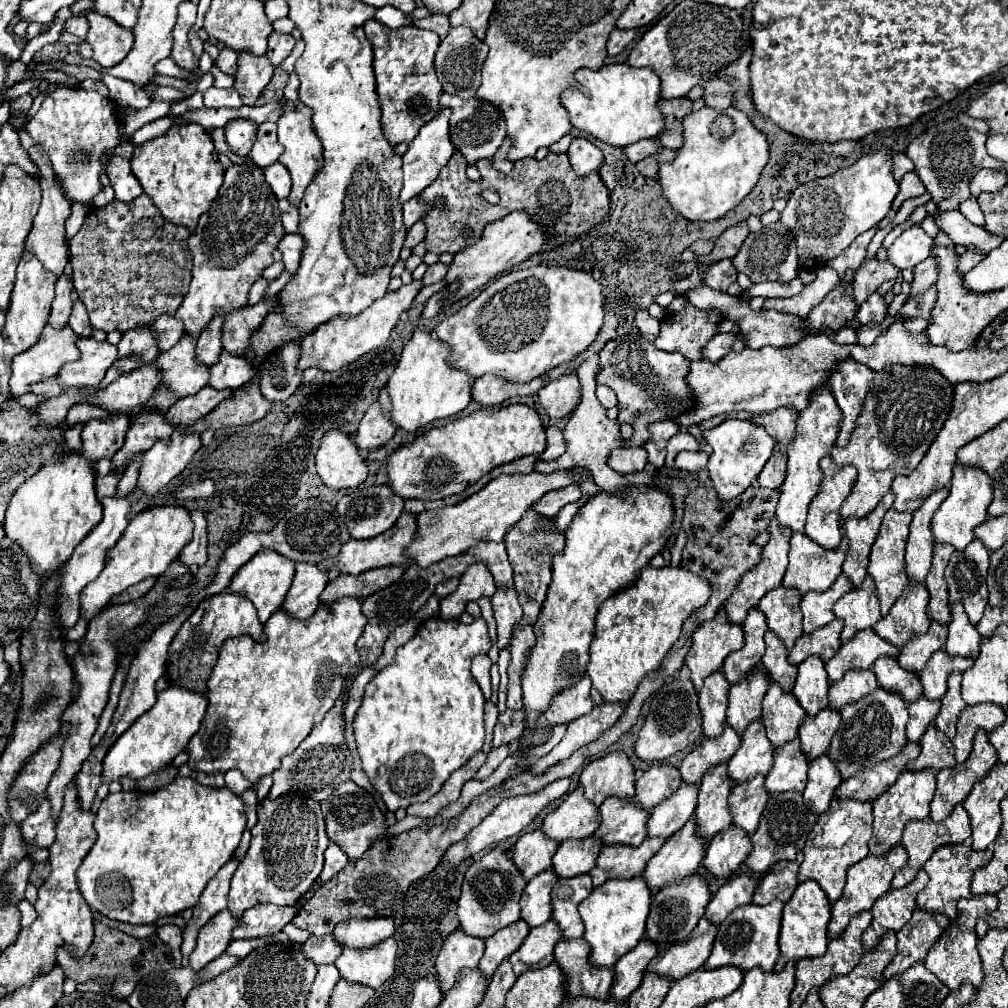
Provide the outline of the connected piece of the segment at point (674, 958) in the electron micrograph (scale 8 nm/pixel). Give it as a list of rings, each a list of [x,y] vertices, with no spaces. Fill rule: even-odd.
[[[703,917],[689,935],[689,939],[659,951],[659,955],[649,963],[647,971],[657,975],[667,975],[671,981],[685,977],[687,973],[703,967],[713,947],[715,935],[717,927]]]

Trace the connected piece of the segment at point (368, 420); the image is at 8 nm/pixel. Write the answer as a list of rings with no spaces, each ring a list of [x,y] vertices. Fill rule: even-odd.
[[[373,403],[359,423],[355,443],[363,451],[375,451],[395,435],[395,429],[397,427],[393,425],[393,421],[381,413],[379,403]]]

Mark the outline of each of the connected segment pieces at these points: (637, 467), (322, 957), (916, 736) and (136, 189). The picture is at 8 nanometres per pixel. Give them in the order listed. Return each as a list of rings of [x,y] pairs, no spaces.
[[[629,447],[629,449],[615,449],[609,457],[609,467],[617,473],[631,473],[643,471],[647,465],[647,453],[643,447]]]
[[[311,935],[303,945],[301,951],[305,957],[309,957],[309,961],[313,961],[315,965],[325,965],[325,963],[333,963],[339,955],[341,955],[341,947],[335,943],[335,939],[331,935],[325,937],[315,937]]]
[[[919,697],[917,701],[909,703],[909,723],[907,723],[907,739],[909,741],[919,741],[929,723],[937,717],[941,703],[939,701],[929,701],[927,697]]]
[[[111,157],[109,167],[107,167],[107,175],[111,179],[111,187],[115,189],[115,199],[117,201],[133,201],[135,197],[139,197],[143,193],[139,181],[135,179],[135,175],[131,173],[129,161],[123,157]]]

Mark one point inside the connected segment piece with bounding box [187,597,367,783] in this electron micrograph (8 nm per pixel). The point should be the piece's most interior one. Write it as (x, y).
(264, 698)

